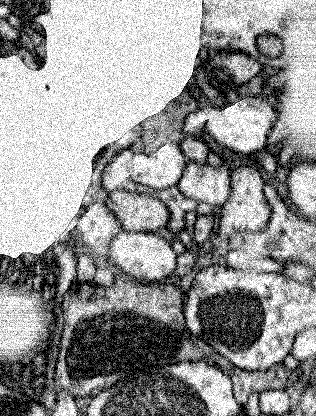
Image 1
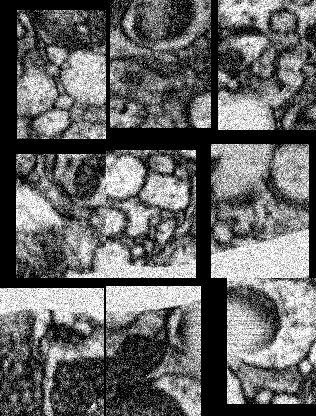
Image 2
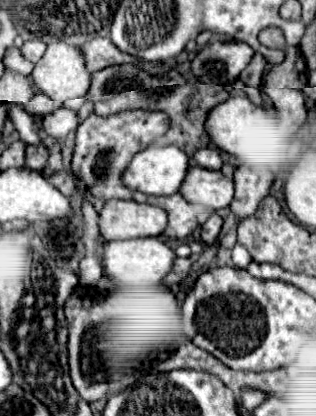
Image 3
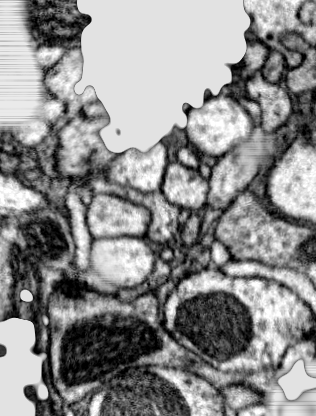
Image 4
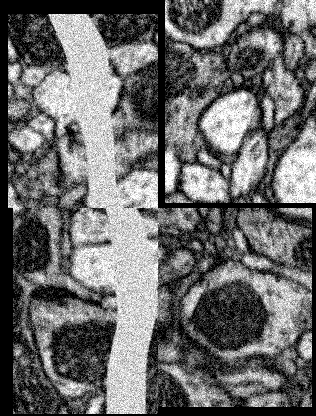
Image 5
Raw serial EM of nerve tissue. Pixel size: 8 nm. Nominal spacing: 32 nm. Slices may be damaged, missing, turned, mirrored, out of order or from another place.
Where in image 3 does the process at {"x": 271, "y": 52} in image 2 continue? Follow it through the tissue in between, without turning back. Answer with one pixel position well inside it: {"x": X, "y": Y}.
{"x": 253, "y": 77}

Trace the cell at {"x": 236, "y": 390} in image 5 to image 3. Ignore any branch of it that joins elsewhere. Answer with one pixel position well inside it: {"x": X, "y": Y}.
{"x": 252, "y": 400}

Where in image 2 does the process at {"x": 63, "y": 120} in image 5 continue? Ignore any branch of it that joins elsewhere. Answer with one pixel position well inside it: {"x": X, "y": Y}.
{"x": 88, "y": 80}

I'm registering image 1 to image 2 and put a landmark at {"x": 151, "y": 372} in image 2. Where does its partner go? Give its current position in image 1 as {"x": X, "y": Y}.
{"x": 166, "y": 357}

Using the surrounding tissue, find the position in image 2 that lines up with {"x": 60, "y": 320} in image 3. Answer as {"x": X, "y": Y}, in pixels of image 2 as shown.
{"x": 34, "y": 356}

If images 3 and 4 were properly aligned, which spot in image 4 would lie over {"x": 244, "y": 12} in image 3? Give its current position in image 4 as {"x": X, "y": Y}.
{"x": 264, "y": 13}

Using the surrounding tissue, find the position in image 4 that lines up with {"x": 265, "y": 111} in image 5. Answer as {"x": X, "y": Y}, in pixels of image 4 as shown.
{"x": 251, "y": 117}

